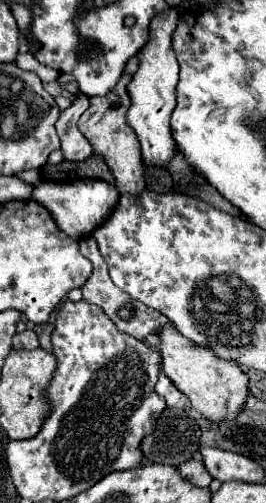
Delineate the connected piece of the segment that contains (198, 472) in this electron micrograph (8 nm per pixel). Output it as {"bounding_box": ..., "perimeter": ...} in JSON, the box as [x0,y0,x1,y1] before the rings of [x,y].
{"bounding_box":[178,459,212,487],"perimeter":[[[196,459],[186,461],[184,465],[178,465],[178,473],[186,481],[192,481],[192,485],[196,485],[196,487],[208,487],[212,481],[212,477],[206,471],[206,467],[202,465],[202,461],[196,461]]]}

